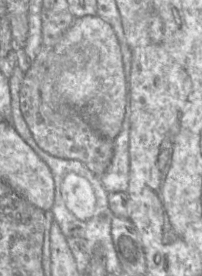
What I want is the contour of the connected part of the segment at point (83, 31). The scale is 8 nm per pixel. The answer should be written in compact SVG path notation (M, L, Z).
M99 16L75 18L54 48L56 61L49 65L40 86L46 103L69 103L102 136L114 140L126 114L128 81L122 53L112 27Z

